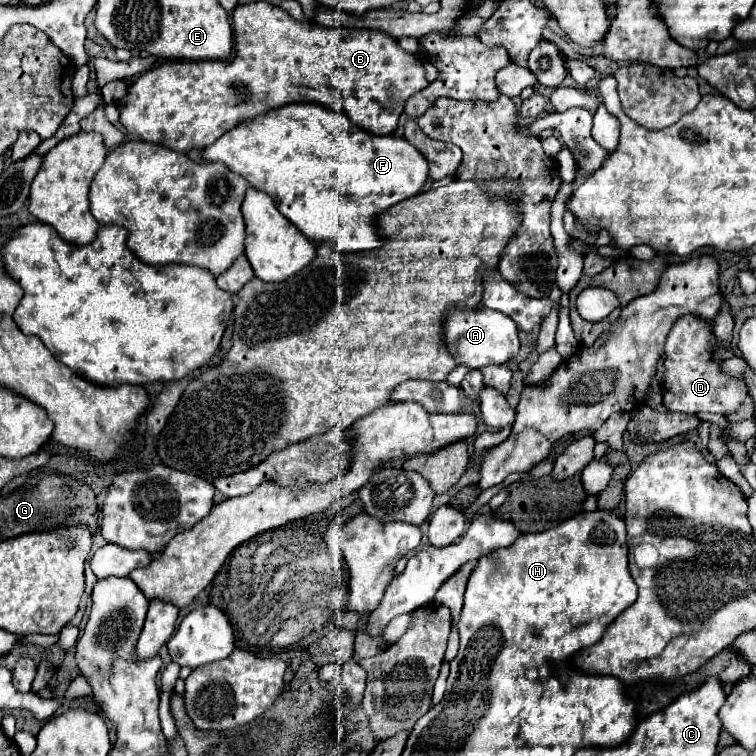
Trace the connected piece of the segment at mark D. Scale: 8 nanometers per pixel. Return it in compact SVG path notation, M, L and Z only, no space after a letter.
M683 316L675 322L665 344L665 382L663 382L663 404L671 412L715 412L715 414L733 414L741 406L741 398L747 396L745 390L735 386L745 386L743 380L725 376L719 372L719 362L707 358L707 342L715 338L703 320L695 316Z

